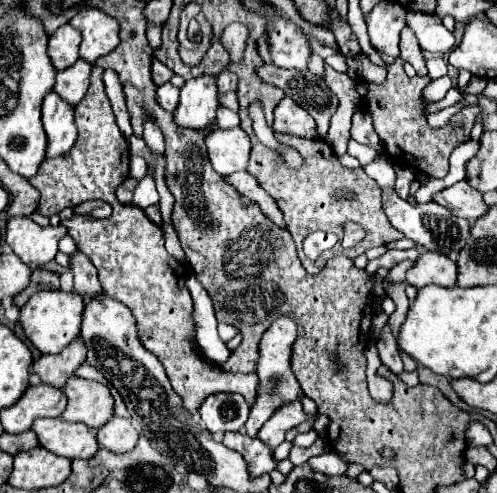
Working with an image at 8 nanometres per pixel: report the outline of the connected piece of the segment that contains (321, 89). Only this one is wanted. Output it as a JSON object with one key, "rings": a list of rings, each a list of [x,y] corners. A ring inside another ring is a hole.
{"rings":[[[270,64],[262,66],[258,70],[258,76],[282,88],[286,96],[290,96],[296,104],[308,110],[308,114],[316,120],[316,130],[320,132],[320,136],[326,136],[330,128],[330,118],[338,108],[338,98],[318,74],[312,74],[308,70],[282,70]]]}

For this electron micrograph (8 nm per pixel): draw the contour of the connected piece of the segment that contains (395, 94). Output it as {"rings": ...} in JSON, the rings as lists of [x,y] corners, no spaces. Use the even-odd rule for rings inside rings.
{"rings":[[[398,56],[392,64],[386,66],[386,80],[382,84],[360,80],[366,86],[364,110],[372,116],[374,130],[384,144],[384,152],[390,156],[394,164],[404,168],[414,168],[426,172],[430,178],[444,178],[448,174],[448,158],[452,150],[470,140],[470,130],[474,118],[478,114],[478,106],[464,106],[458,114],[454,114],[452,124],[444,128],[430,128],[426,122],[428,104],[422,100],[422,90],[432,82],[430,76],[406,76],[404,60]]]}

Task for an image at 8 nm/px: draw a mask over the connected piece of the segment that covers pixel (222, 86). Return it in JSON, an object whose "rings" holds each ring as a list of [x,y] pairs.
{"rings":[[[222,72],[222,74],[216,76],[216,82],[218,82],[220,94],[226,94],[226,92],[234,92],[234,90],[236,90],[238,78],[236,78],[232,72]]]}

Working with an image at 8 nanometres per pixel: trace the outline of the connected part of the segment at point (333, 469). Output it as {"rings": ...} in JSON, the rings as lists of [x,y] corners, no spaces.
{"rings":[[[330,450],[328,454],[322,454],[322,456],[316,456],[310,460],[310,466],[312,470],[316,472],[322,472],[322,474],[344,474],[346,472],[346,460],[340,458],[334,450]]]}

